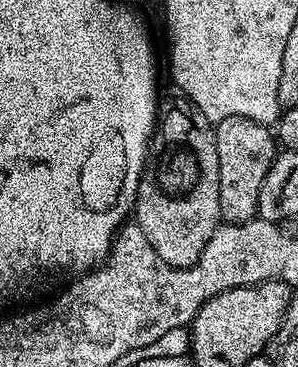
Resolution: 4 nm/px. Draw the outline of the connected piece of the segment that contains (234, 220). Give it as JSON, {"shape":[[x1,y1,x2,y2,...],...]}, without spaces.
{"shape":[[230,116,226,120,215,123,214,129,216,132,216,147,218,148,218,204,220,205,220,216,229,226,241,226,253,221,258,215,258,192,262,192,262,180,266,180,266,172,270,172,270,164,275,160,278,153,278,142,269,127,258,124,254,120,246,120,246,116]]}

